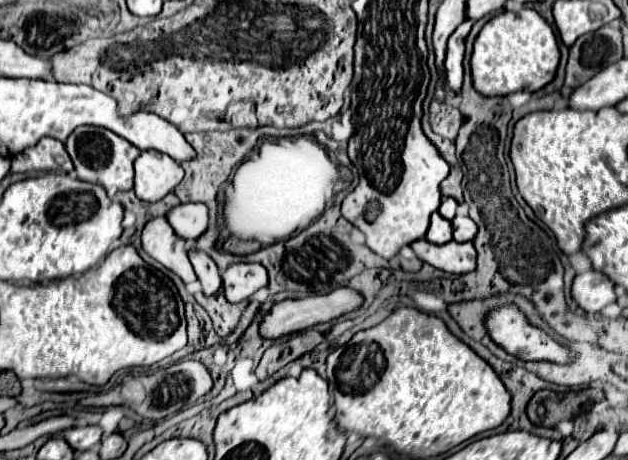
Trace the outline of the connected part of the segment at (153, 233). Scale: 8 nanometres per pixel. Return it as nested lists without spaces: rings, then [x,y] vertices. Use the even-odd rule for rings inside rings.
[[[156,217],[146,223],[142,231],[142,247],[158,263],[174,271],[184,283],[192,283],[198,279],[186,255],[186,241],[172,231],[164,217]]]

